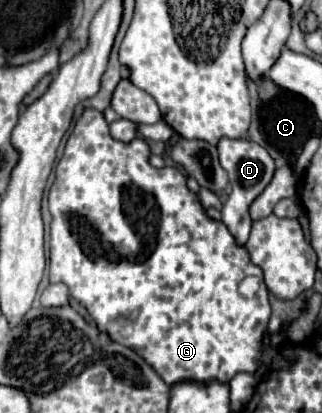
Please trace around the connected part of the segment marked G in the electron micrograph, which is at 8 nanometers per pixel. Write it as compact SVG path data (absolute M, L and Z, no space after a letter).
M95 108L83 110L83 114L77 118L75 128L65 144L63 158L59 160L59 164L55 168L55 182L49 190L49 212L53 216L51 248L49 248L51 250L51 284L55 284L55 282L67 284L71 296L87 308L87 312L95 320L97 328L103 330L105 334L109 334L111 340L135 350L149 366L153 366L153 370L169 386L175 386L179 382L189 382L189 380L203 382L203 384L217 380L221 384L227 384L235 374L255 372L262 364L268 365L272 369L289 366L289 362L281 356L278 350L265 346L261 342L263 334L265 334L265 326L269 322L269 314L271 314L267 286L261 284L261 296L255 296L251 300L241 298L241 294L237 292L237 284L243 276L247 276L247 274L263 276L263 270L249 260L245 244L239 246L239 242L235 242L235 236L227 230L227 226L223 222L215 222L213 218L207 216L205 208L199 202L199 196L187 188L187 178L177 168L153 168L149 164L149 156L151 156L151 148L143 138L135 138L131 142L119 142L119 140L111 138L109 122L105 120L103 112L99 112Z

